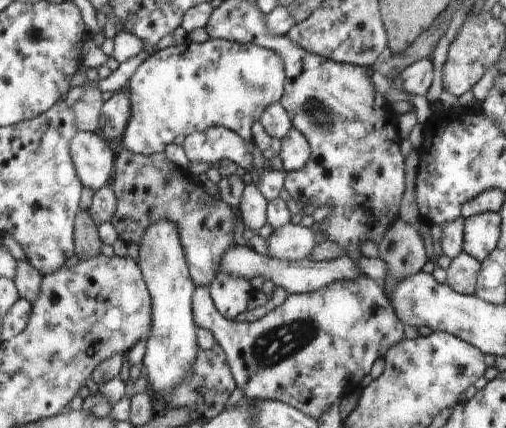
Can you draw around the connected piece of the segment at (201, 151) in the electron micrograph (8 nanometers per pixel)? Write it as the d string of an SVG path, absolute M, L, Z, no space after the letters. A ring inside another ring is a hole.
M212 126L186 136L181 144L190 165L194 162L218 164L220 160L232 160L237 166L250 170L253 167L254 141L246 142L241 134L222 126Z

